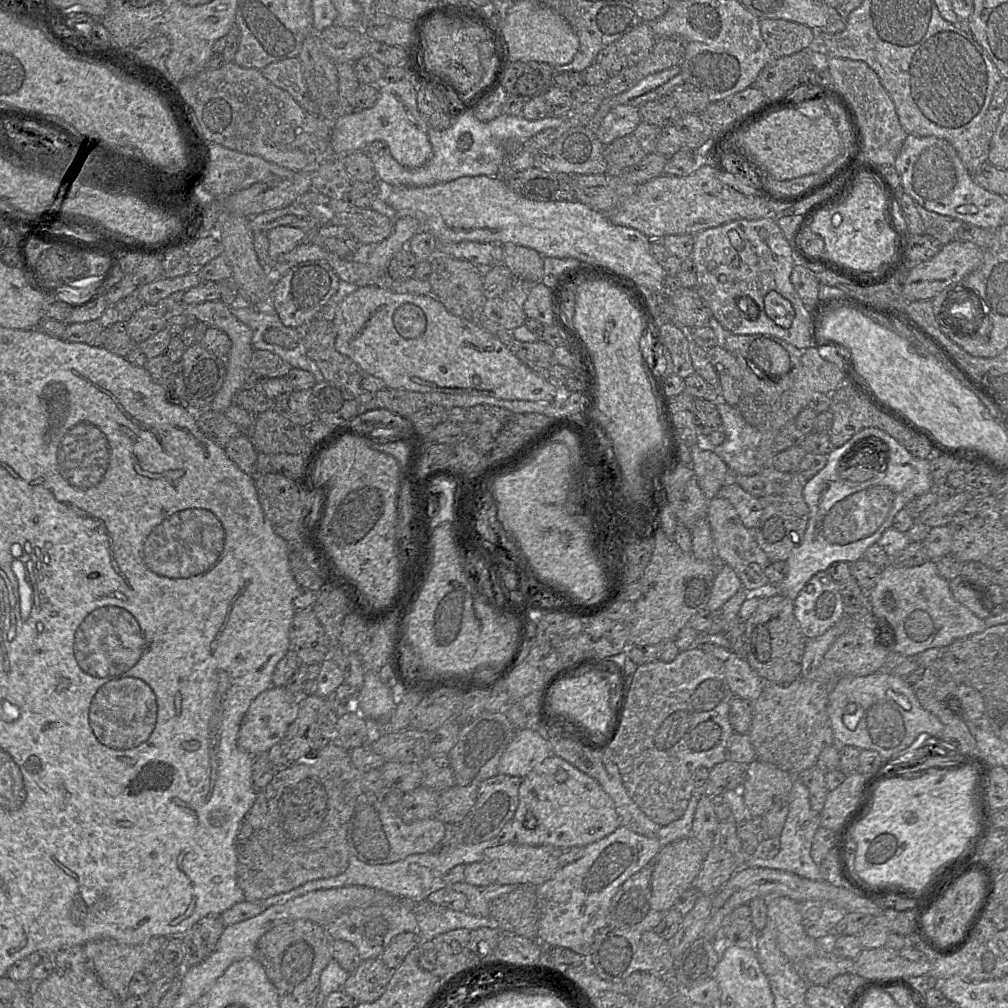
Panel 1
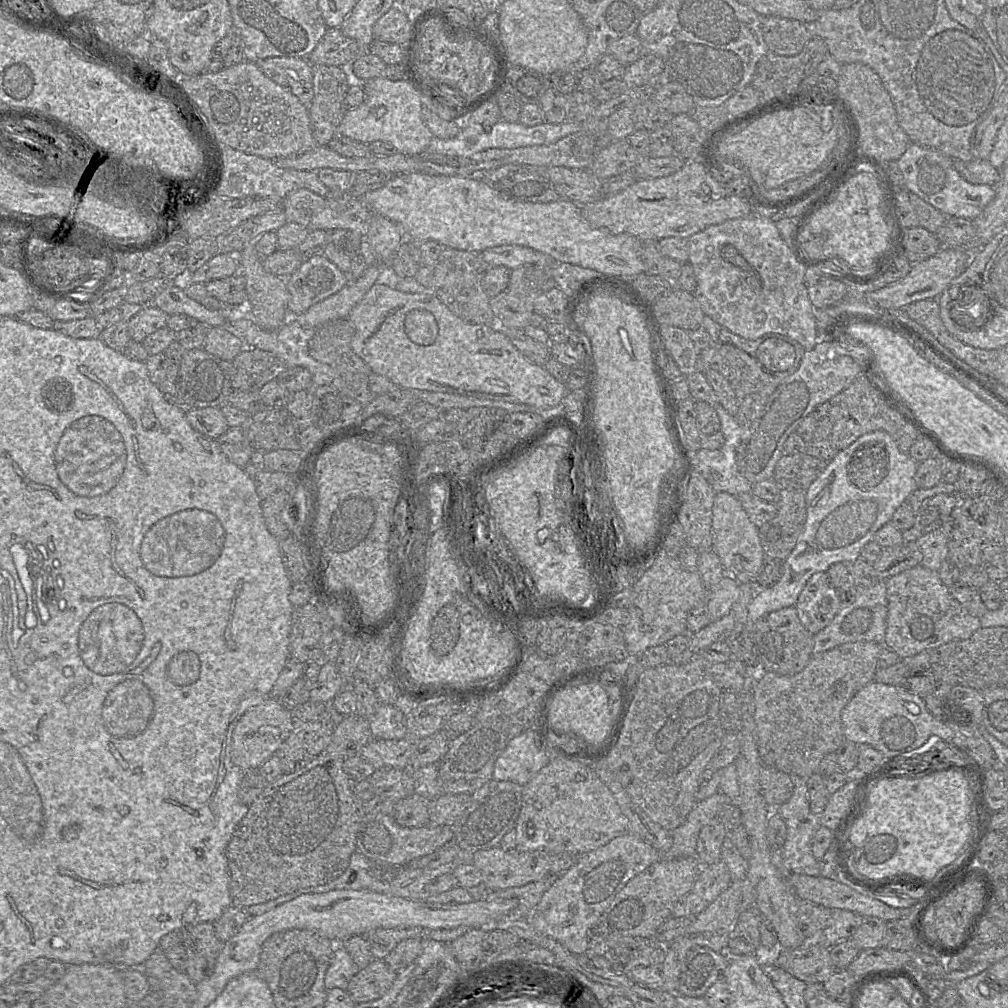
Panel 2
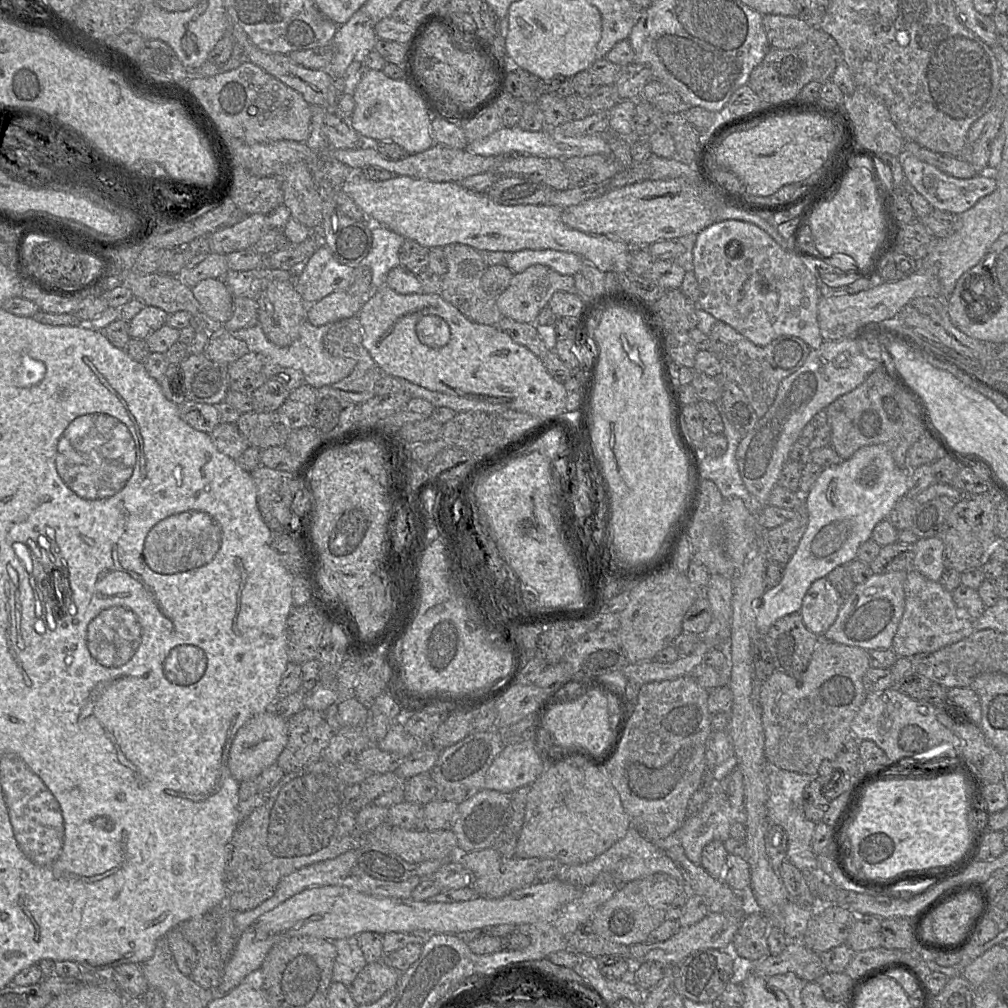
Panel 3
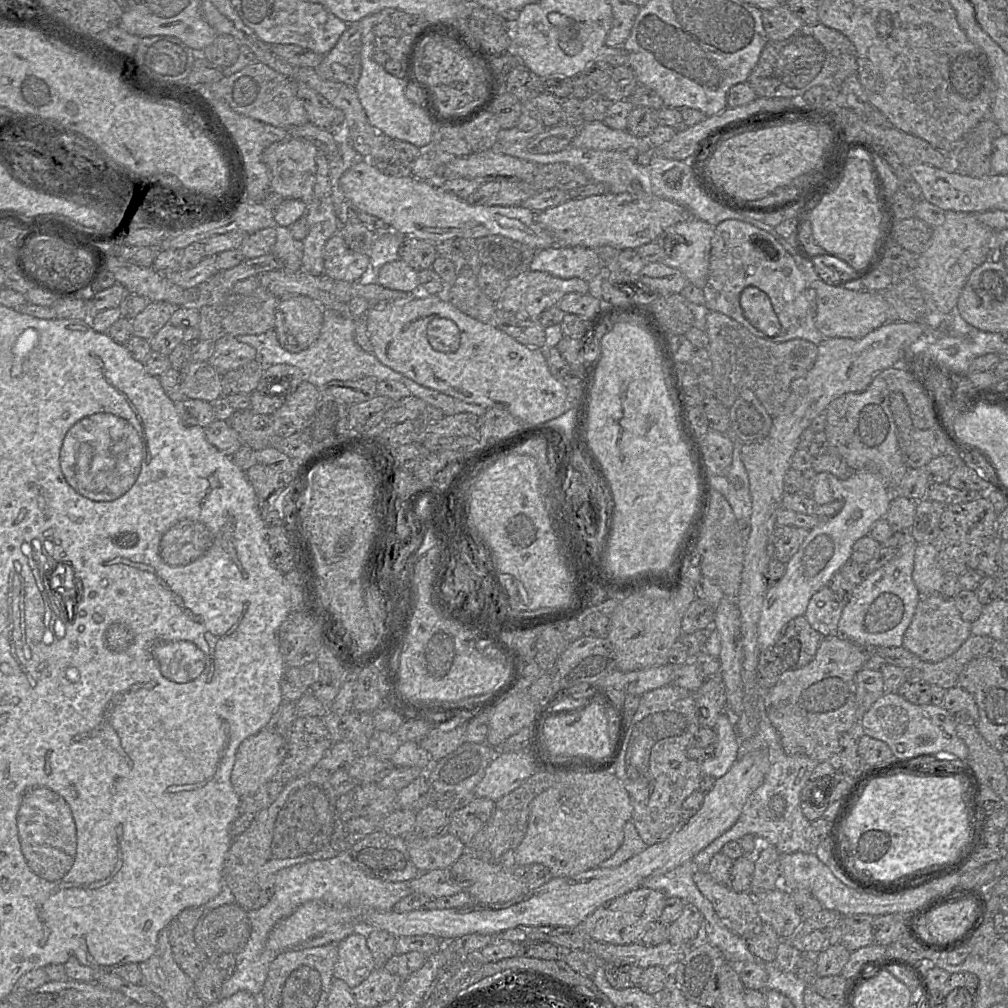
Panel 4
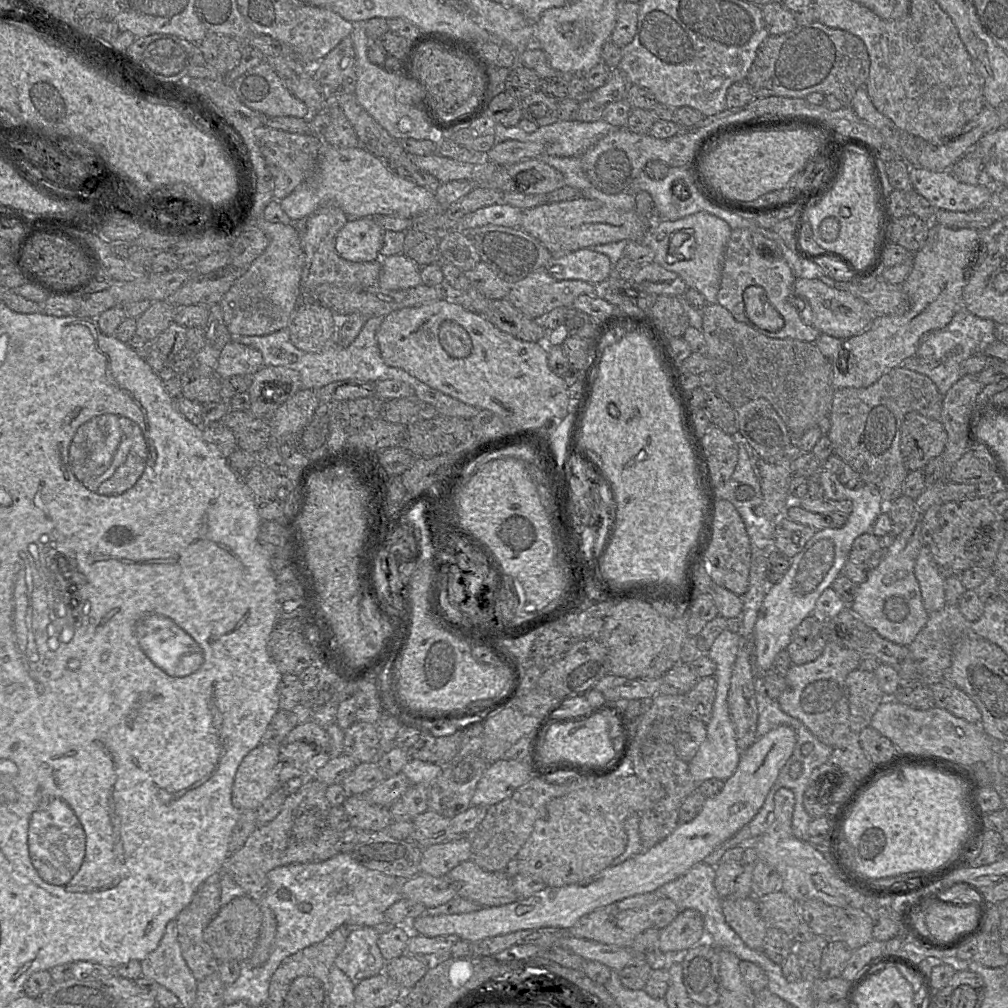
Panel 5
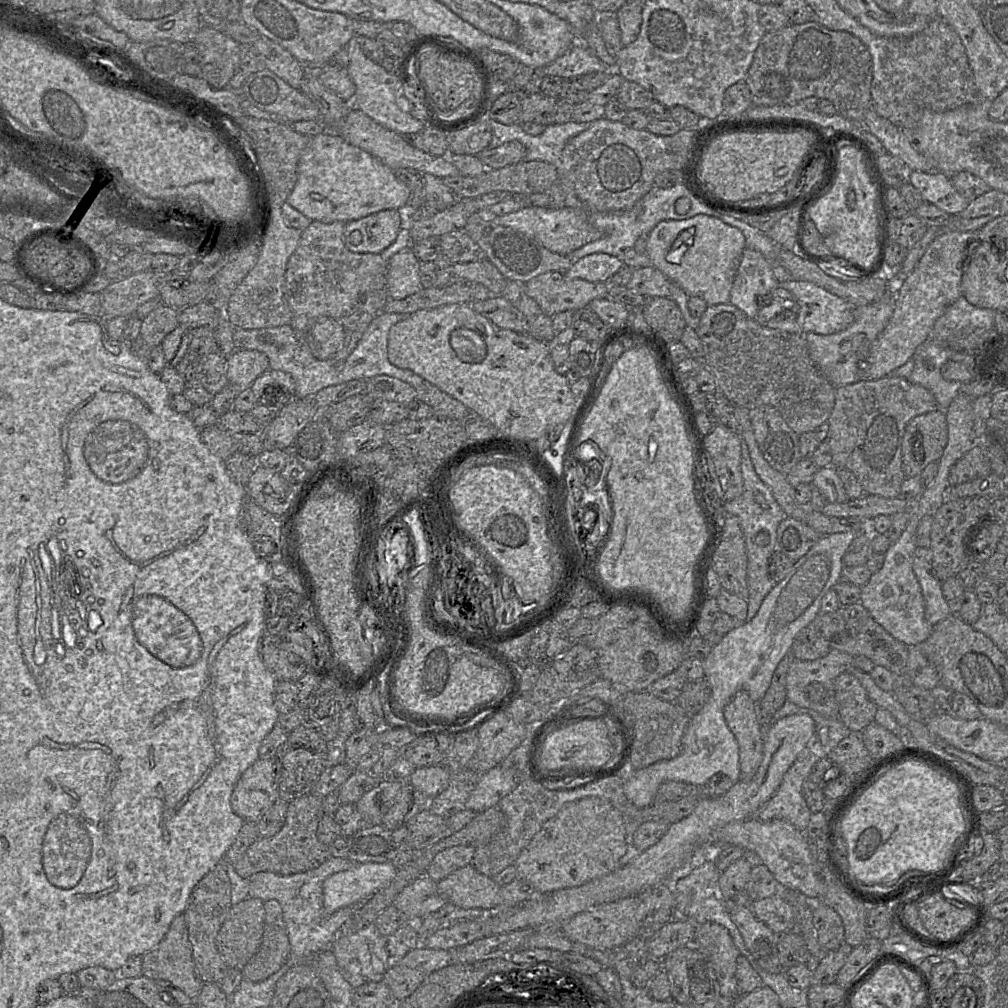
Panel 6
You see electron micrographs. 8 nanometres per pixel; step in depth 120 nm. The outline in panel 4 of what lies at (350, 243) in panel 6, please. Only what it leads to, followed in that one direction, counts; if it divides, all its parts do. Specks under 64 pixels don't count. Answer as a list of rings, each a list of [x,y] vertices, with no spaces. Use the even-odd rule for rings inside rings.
[[[331,236],[323,249],[324,275],[347,282],[356,282],[370,275],[370,258],[350,250],[344,239]]]

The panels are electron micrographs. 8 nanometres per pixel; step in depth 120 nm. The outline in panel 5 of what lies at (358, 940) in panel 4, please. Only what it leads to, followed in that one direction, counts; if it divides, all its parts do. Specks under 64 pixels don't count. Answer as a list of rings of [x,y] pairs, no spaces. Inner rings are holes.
[[[372,927],[354,928],[345,947],[335,960],[335,966],[356,986],[385,970],[386,961],[378,946],[380,930]]]

